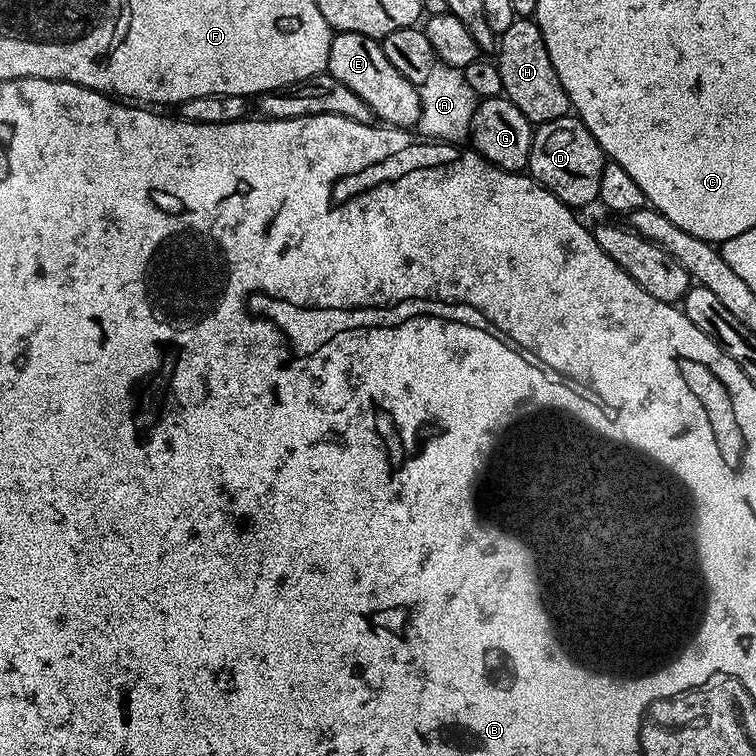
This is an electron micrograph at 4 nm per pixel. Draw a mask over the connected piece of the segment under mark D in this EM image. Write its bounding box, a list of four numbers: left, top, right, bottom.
[527,114,606,210]

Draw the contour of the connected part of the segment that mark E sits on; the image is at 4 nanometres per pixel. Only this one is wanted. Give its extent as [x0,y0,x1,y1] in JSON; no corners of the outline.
[327,32,420,130]

